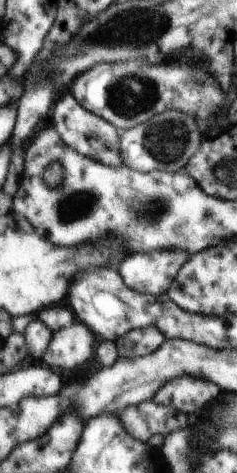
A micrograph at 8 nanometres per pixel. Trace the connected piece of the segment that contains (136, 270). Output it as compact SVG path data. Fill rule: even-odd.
M156 249L148 253L133 253L115 269L130 289L159 296L165 294L188 260L189 256L183 249Z

